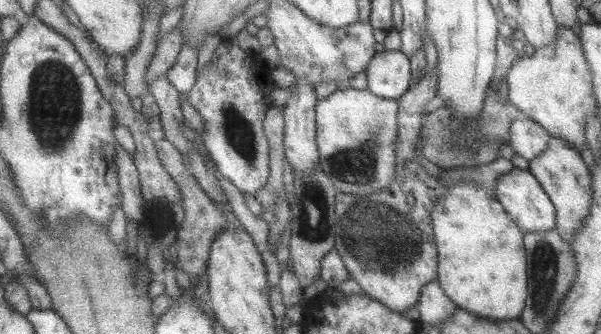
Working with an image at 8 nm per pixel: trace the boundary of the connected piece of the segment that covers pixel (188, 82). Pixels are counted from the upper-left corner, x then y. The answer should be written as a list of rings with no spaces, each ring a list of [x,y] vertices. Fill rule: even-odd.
[[[185,44],[177,63],[168,71],[169,81],[181,92],[189,93],[197,83],[198,47]]]

